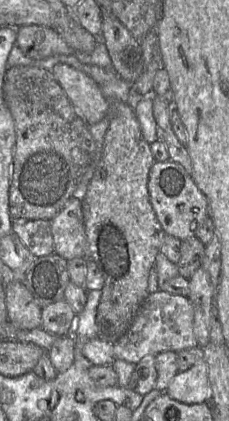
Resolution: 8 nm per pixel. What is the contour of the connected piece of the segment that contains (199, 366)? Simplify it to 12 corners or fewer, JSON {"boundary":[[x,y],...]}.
{"boundary":[[206,361],[178,371],[165,392],[185,404],[211,402]]}

